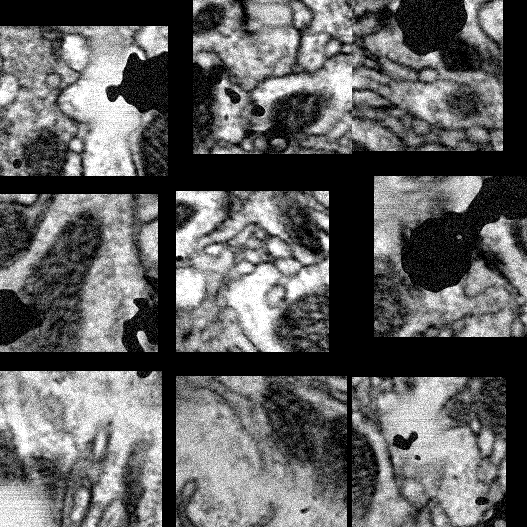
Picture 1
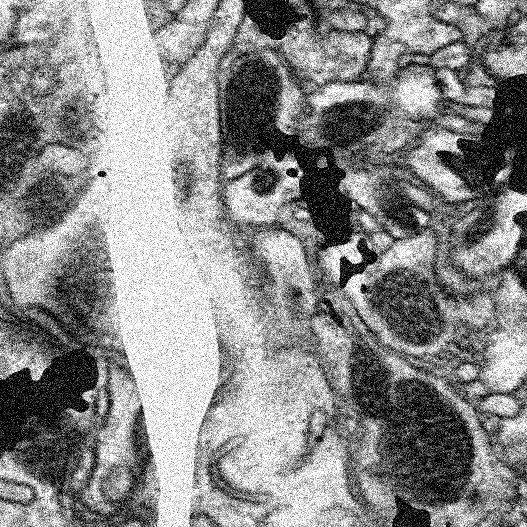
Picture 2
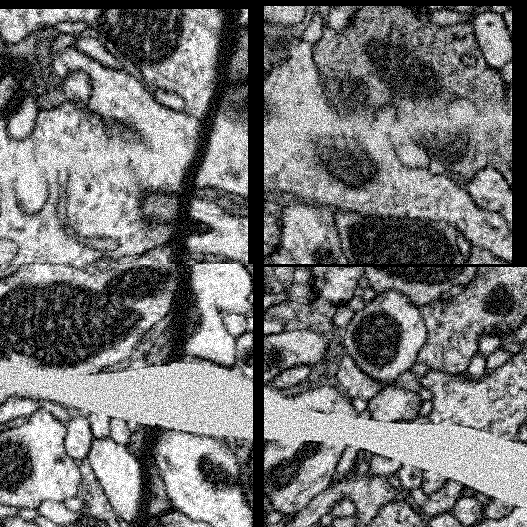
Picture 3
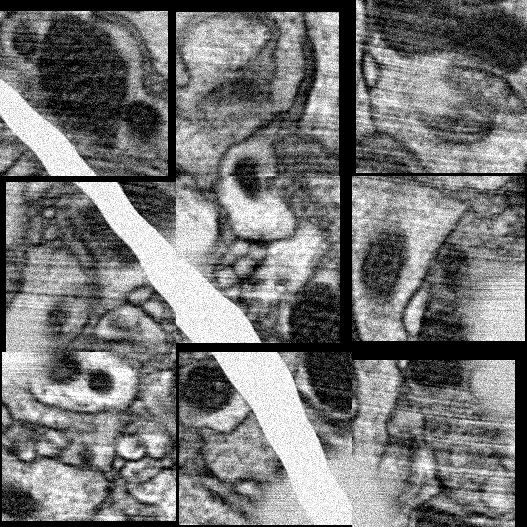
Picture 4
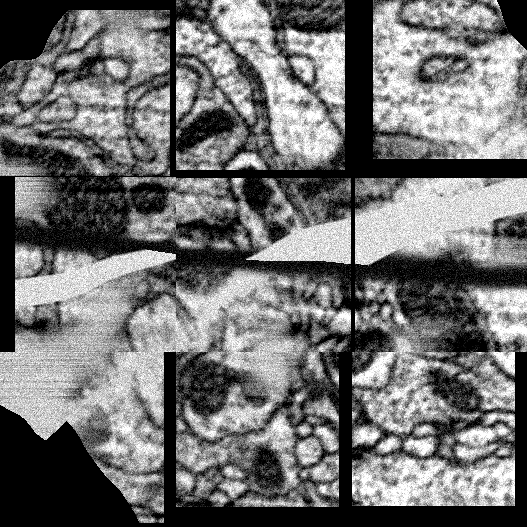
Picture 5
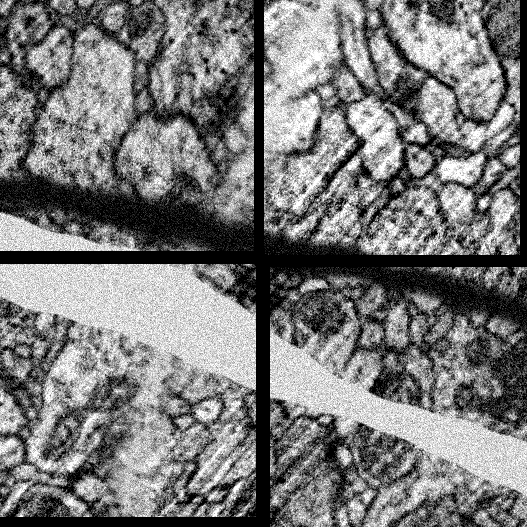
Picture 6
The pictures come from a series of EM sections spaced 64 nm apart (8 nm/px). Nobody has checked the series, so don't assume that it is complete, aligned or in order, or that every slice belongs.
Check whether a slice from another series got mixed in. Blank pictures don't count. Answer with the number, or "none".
6

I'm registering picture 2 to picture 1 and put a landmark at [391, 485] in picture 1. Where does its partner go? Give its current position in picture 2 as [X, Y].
[488, 451]

